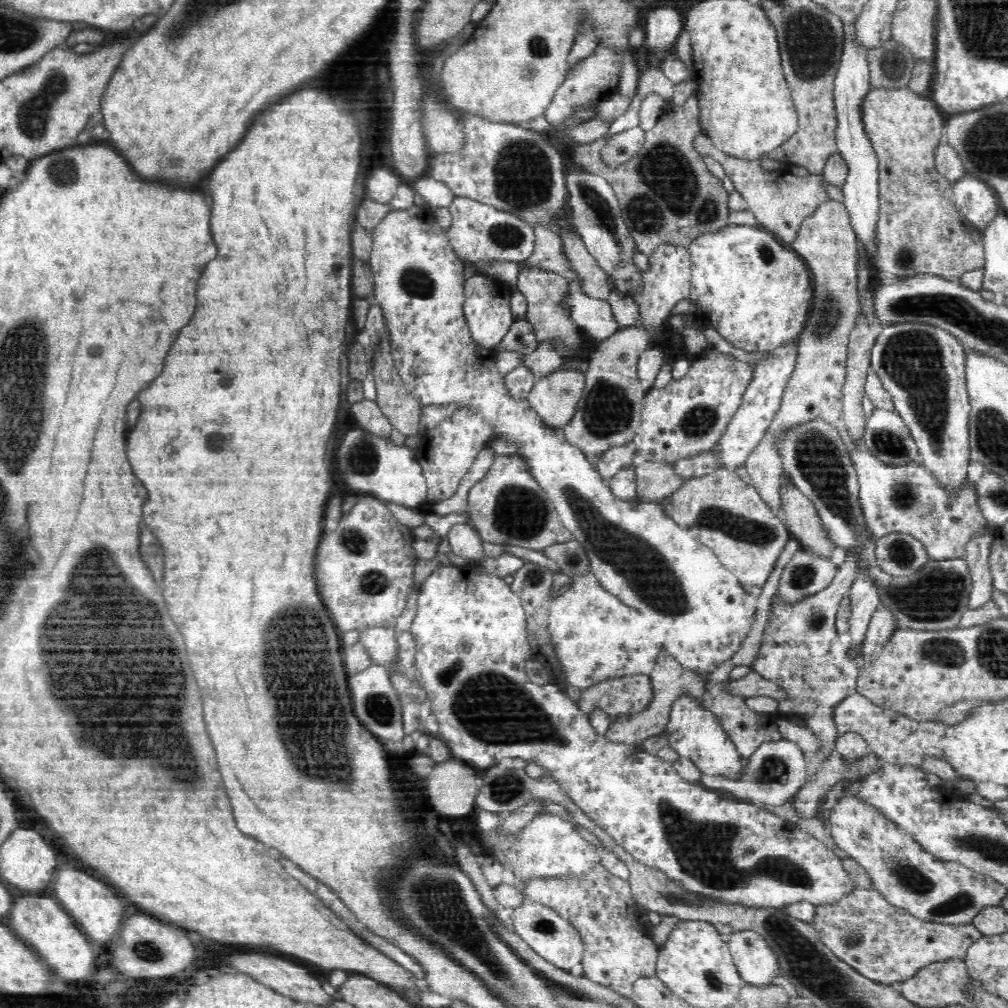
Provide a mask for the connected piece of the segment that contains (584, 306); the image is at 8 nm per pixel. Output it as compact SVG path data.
M579 287L568 294L571 318L597 341L606 340L621 329L607 300L586 297Z

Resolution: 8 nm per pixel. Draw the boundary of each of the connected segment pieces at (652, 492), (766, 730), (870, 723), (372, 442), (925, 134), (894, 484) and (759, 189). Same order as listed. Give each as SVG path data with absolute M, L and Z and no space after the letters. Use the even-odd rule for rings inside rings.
M636 454L633 459L638 499L660 500L677 492L685 482L674 471L672 463L654 463L644 461L642 455Z
M725 682L709 685L707 693L702 698L699 698L700 705L716 715L720 725L724 727L724 731L728 733L728 736L736 745L736 749L745 759L752 756L760 748L760 744L776 742L782 739L781 732L775 723L776 716L762 716L760 713L753 713L748 708L746 700L741 697L730 696L724 689L724 686L726 686Z
M854 694L836 706L835 721L840 734L857 732L877 758L884 759L887 763L919 767L928 757L946 760L946 756L940 750L942 736L950 728L945 722L913 721L895 710L872 704L868 698L860 694Z
M356 428L346 432L342 438L336 452L336 464L352 490L372 492L380 500L408 508L418 508L427 502L428 489L423 470L420 470L419 462L416 462L415 451L405 445L396 446L392 440L384 441L377 434Z
M908 87L894 90L871 88L863 102L864 130L879 155L880 217L876 262L888 279L910 280L919 274L930 274L958 281L972 270L985 266L982 232L958 213L952 202L953 183L938 173L935 167L935 156L942 142L946 121L947 116L942 116L931 98L916 94Z
M842 435L851 452L859 476L859 499L872 538L890 533L908 533L924 543L929 559L934 561L963 559L966 543L983 528L992 528L977 508L976 486L968 486L958 497L950 497L922 464L913 461L904 466L879 462L864 445L854 445Z
M705 133L695 138L695 149L702 157L712 156L722 165L726 177L734 183L735 190L748 202L748 210L756 218L759 226L785 243L791 243L797 237L800 225L816 212L819 204L830 200L824 189L823 184L826 180L823 173L810 173L808 176L799 177L784 168L775 171L764 170L760 167L758 159L744 160L718 150Z

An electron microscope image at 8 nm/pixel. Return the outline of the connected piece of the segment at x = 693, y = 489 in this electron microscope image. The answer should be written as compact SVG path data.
M720 468L707 476L688 479L688 486L684 486L684 490L676 494L676 498L668 498L668 502L659 503L681 527L702 532L704 526L705 548L710 548L714 552L722 566L726 567L745 589L751 586L762 588L768 582L786 542L791 539L791 531L788 530L784 519L770 509L760 497L758 490L743 482L736 471Z

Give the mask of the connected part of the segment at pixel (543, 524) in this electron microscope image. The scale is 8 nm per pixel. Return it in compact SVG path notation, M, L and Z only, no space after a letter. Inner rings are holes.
M496 455L486 476L470 488L467 499L470 523L486 542L543 551L547 546L565 543L573 538L560 522L552 501L518 455Z

